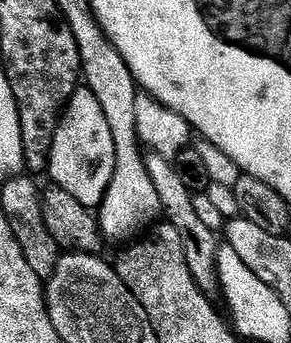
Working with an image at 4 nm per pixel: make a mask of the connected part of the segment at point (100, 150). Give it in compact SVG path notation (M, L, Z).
M85 87L70 96L70 102L62 111L62 117L56 127L56 139L52 143L50 168L51 177L57 188L68 191L72 199L80 199L84 207L97 210L102 204L106 192L112 183L112 175L116 171L116 143L112 143L112 127L108 127L108 119L96 95Z

